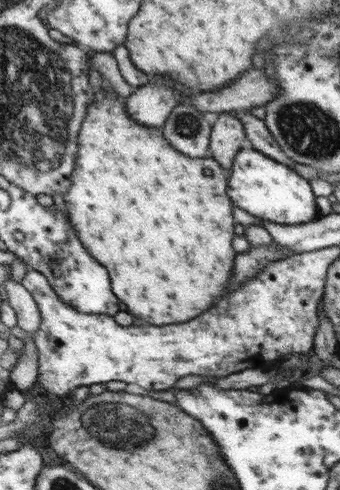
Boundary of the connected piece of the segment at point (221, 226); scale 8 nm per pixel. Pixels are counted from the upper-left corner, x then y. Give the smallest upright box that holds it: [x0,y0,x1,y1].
[63,85,236,326]

